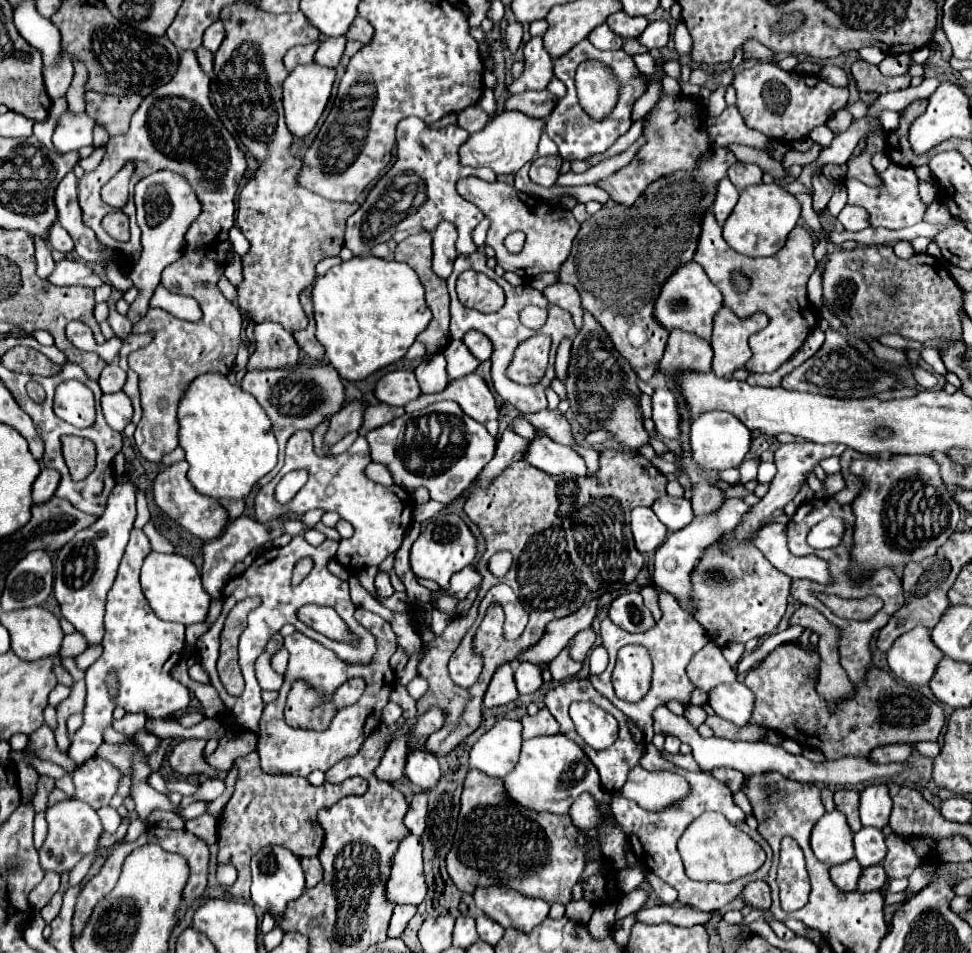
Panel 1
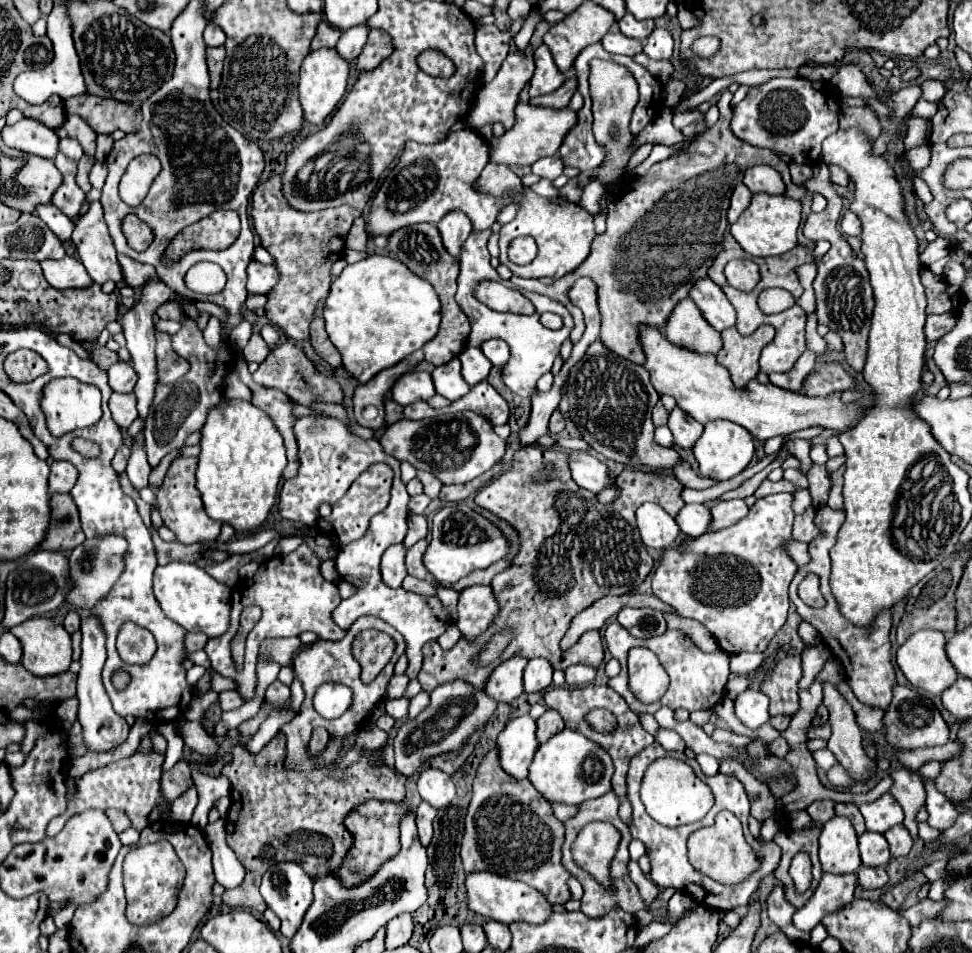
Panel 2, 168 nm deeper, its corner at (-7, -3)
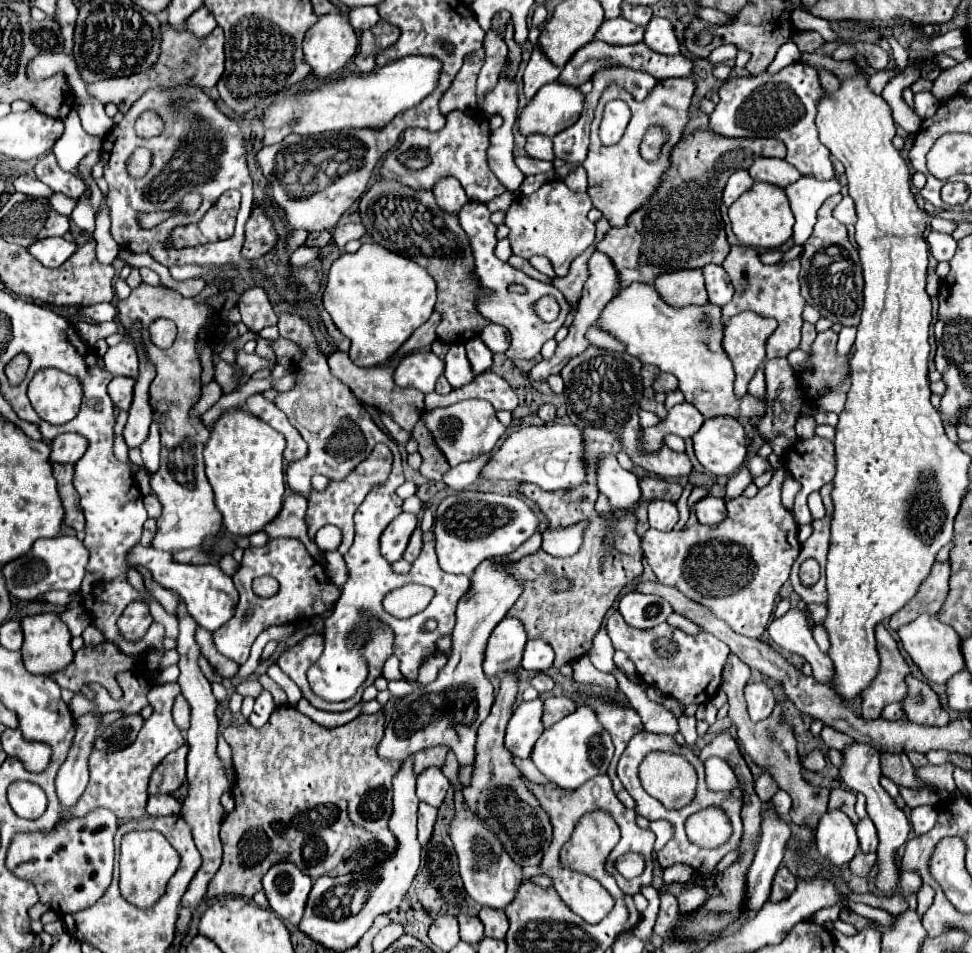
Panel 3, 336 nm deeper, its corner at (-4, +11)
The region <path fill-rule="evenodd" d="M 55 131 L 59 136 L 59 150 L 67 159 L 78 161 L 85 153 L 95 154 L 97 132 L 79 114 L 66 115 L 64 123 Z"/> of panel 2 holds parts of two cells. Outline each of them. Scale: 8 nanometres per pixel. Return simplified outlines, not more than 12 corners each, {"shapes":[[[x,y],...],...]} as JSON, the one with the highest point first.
{"shapes":[[[79,114],[66,115],[55,129],[59,139],[75,138],[94,155],[96,134]],[[75,138],[59,139],[59,150],[67,159],[80,160],[85,154]]]}

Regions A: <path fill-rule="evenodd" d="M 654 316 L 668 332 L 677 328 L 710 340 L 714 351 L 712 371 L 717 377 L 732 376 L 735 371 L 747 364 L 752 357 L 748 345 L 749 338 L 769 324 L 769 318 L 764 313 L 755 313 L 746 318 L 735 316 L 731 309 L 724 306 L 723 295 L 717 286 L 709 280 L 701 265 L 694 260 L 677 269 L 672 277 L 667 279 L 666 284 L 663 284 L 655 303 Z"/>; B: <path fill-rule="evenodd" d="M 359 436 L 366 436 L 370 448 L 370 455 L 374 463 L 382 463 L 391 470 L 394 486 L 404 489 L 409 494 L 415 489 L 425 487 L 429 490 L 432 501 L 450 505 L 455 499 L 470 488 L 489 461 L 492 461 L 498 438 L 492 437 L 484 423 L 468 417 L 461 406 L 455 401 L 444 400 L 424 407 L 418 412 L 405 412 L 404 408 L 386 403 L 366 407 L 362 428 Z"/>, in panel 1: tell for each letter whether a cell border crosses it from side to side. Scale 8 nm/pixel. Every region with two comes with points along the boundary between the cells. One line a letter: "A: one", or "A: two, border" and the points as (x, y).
A: two, border (724, 306), (713, 317), (710, 339)
B: two, border (405, 412), (389, 422), (374, 428), (366, 436)

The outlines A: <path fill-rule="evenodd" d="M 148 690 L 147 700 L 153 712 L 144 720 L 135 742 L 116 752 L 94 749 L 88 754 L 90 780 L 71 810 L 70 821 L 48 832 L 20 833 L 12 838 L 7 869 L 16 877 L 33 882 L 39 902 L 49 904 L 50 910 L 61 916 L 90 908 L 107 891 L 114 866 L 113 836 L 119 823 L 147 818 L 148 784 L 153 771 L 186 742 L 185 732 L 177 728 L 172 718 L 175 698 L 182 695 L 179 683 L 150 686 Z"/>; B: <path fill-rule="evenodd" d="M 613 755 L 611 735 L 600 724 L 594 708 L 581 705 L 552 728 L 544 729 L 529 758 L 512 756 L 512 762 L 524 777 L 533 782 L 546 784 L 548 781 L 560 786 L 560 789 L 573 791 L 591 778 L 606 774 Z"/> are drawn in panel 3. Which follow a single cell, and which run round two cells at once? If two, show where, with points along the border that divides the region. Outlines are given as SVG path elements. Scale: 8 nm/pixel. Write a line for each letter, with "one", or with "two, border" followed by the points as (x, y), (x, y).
A: two, border (72, 817), (82, 817), (94, 808), (108, 808), (119, 822)
B: two, border (530, 756), (533, 764), (548, 780)

